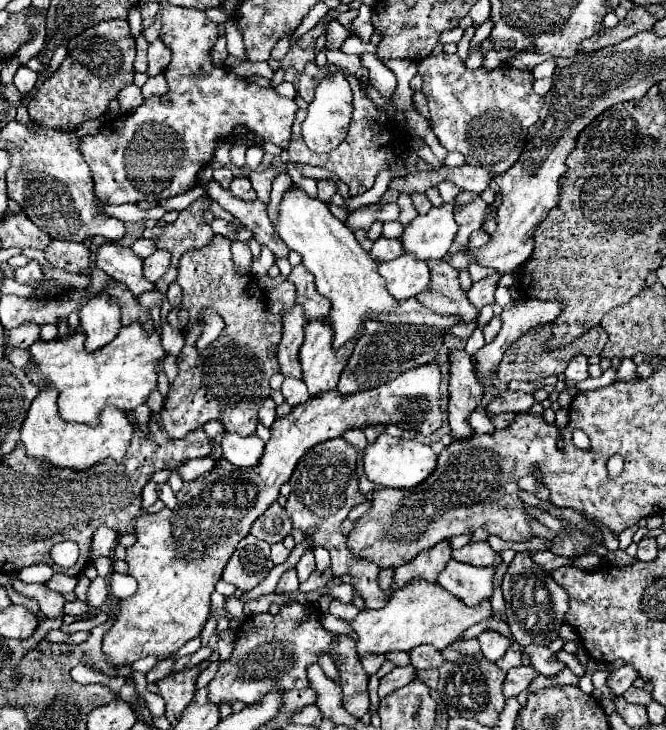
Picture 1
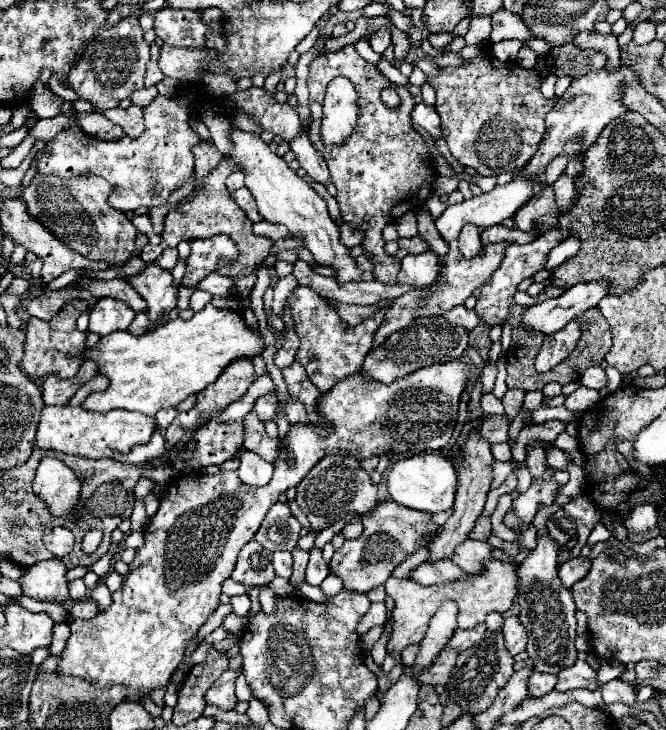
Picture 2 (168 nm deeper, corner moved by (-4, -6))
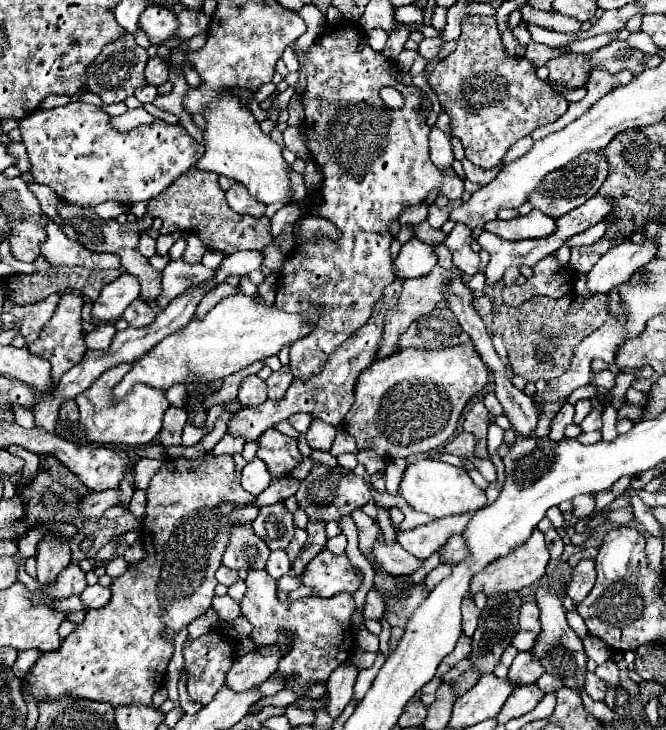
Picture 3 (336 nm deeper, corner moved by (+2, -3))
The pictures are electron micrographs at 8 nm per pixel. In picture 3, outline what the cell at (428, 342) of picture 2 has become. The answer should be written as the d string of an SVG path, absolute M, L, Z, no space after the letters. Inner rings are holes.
M436 307L430 315L414 321L410 329L400 337L400 349L404 347L426 347L426 349L440 349L440 347L454 347L460 343L462 327L456 315L448 307Z

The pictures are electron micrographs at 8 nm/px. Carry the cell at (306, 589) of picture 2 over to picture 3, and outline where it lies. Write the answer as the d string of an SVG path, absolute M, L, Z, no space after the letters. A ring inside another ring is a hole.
M290 573L290 575L284 575L282 579L278 579L276 585L278 585L278 591L284 591L284 593L290 593L290 591L294 591L294 589L300 587L298 577L292 575L292 573Z

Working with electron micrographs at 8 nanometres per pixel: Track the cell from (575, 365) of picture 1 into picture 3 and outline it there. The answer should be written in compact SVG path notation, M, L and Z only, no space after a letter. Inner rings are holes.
M606 369L606 371L600 371L600 373L596 375L596 385L598 385L598 387L604 387L604 389L612 389L612 387L616 385L616 375L610 373L608 369Z

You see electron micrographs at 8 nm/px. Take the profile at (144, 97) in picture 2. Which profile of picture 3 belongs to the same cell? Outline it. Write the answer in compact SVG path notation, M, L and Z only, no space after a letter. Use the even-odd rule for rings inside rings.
M144 85L140 89L134 91L134 97L140 101L140 103L152 103L156 99L156 87L154 85Z

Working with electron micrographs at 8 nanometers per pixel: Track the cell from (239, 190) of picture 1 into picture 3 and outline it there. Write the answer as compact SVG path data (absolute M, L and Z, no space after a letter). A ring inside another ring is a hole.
M234 183L228 191L226 191L226 201L228 205L236 211L236 213L248 213L254 217L262 217L266 205L258 203L258 199L254 199L246 187L242 187L240 183Z

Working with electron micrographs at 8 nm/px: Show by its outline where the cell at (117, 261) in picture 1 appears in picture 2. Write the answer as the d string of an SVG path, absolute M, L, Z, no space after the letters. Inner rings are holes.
M154 262L146 264L144 270L136 276L128 278L130 286L146 300L148 318L154 320L160 314L168 314L176 308L176 292L178 288L172 284L172 274L158 268Z

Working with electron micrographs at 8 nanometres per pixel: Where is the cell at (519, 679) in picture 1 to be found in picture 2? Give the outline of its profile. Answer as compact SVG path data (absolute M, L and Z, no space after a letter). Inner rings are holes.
M532 670L528 678L528 694L530 696L544 696L556 686L556 676L554 674L544 674L538 670Z

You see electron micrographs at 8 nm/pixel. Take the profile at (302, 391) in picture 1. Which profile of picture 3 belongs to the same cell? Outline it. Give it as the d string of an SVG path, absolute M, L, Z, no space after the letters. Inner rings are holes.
M294 413L292 417L288 417L288 423L294 429L298 429L300 433L306 433L308 427L310 427L310 423L312 423L312 415L310 413Z

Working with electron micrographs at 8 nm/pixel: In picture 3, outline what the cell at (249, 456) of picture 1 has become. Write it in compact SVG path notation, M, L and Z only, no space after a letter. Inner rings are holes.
M254 459L250 463L246 463L246 467L242 469L242 487L250 493L250 495L258 495L262 493L268 485L270 485L270 473L266 469L266 463L260 459Z

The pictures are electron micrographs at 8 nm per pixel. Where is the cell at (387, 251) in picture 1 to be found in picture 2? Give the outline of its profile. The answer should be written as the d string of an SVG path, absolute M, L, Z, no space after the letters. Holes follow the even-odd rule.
M414 236L414 238L400 238L398 246L408 250L410 254L420 254L420 252L428 250L428 244L422 238L418 238L418 236Z

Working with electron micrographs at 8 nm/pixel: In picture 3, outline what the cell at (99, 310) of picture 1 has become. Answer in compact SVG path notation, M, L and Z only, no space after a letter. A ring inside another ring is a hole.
M122 273L116 281L106 285L100 291L100 297L94 301L92 317L96 319L118 319L124 309L140 297L140 283L130 273Z

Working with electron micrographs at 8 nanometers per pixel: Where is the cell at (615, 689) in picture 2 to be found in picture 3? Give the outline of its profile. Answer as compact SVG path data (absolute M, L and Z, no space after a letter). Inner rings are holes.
M608 659L608 661L606 661L606 663L602 663L602 665L598 665L594 673L596 673L600 679L608 681L608 685L610 685L610 687L616 687L616 685L620 683L618 667L616 667L616 663L614 663L612 659Z

